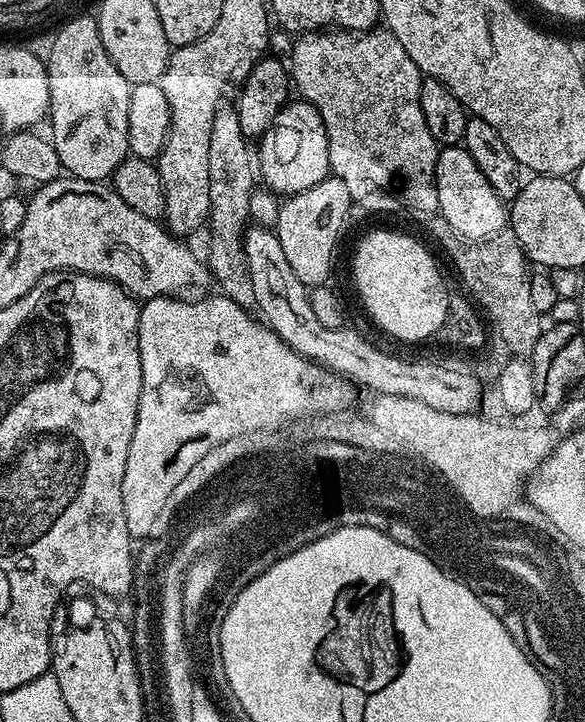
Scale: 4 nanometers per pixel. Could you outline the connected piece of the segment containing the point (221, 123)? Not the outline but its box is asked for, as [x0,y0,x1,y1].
[206,103,256,309]

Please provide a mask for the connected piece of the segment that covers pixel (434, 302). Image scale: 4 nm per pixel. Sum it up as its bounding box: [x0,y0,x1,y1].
[352,232,450,340]

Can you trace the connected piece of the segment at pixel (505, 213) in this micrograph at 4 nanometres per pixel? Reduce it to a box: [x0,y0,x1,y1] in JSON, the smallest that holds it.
[436,146,510,238]

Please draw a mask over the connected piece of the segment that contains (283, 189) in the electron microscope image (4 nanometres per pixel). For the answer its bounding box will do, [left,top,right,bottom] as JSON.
[258,98,330,198]

